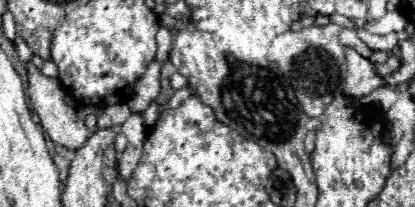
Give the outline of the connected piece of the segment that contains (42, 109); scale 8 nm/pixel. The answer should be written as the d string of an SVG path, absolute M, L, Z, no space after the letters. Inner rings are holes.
M27 64L27 72L29 72L29 90L27 90L29 92L29 100L31 100L33 110L41 118L43 130L49 134L49 138L53 140L55 146L63 146L63 148L75 152L77 148L81 148L87 142L87 138L93 132L83 124L83 120L79 120L77 112L67 104L65 90L63 90L63 86L61 86L61 82L57 78L43 76L33 64Z

